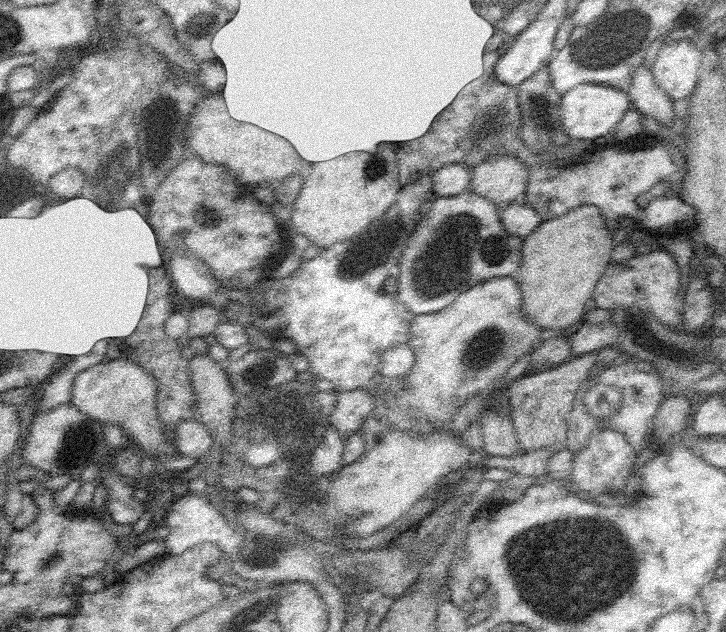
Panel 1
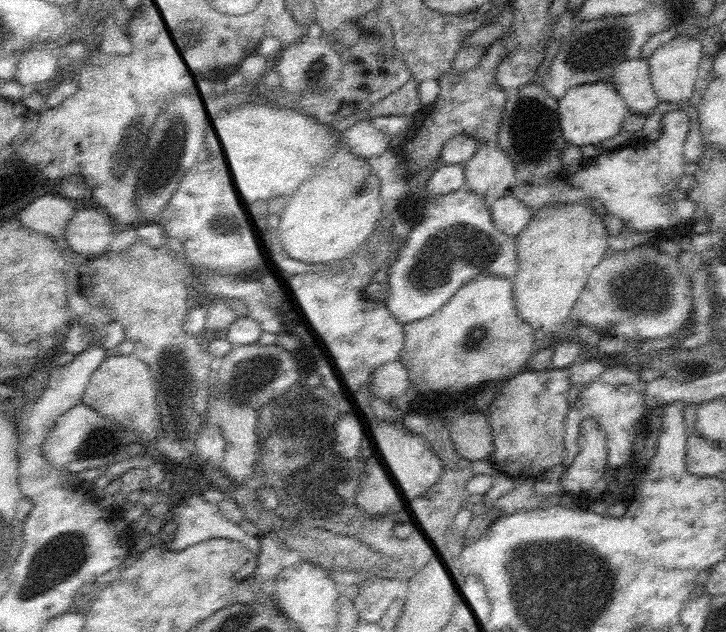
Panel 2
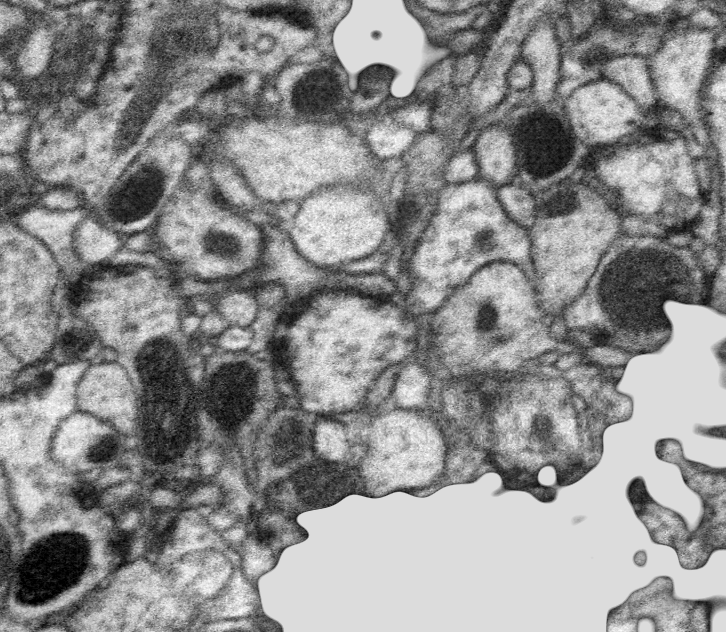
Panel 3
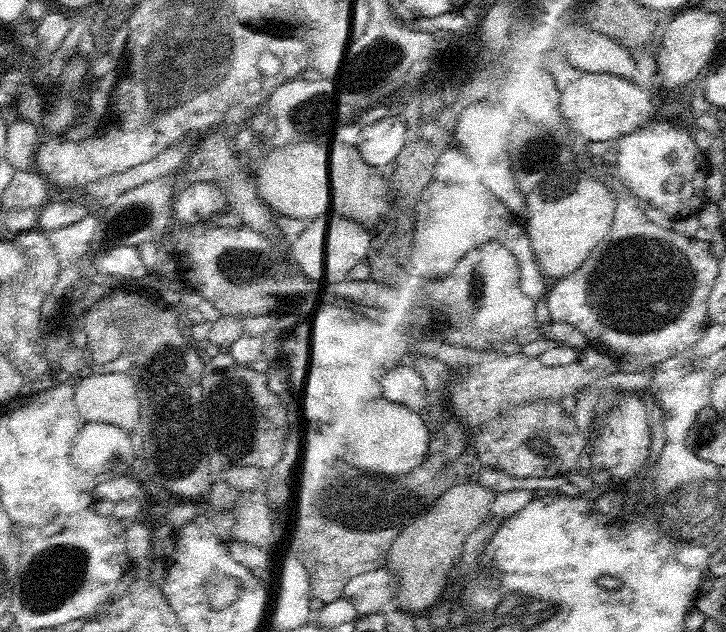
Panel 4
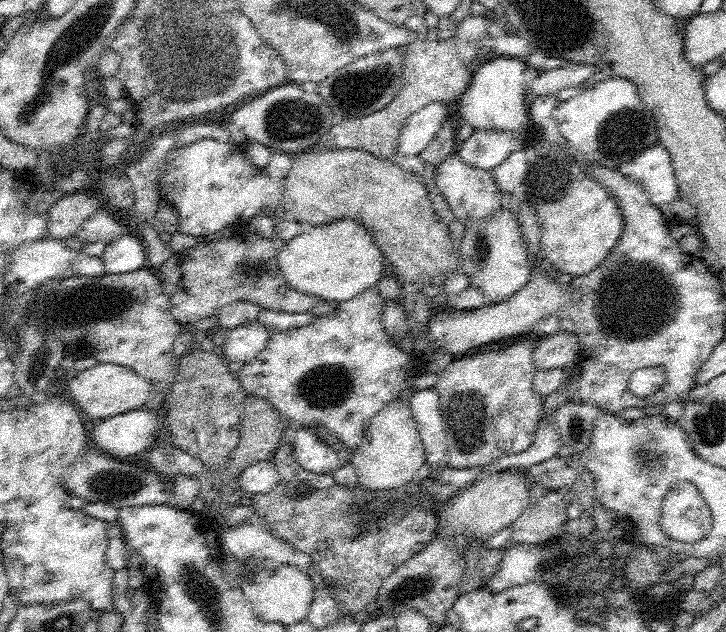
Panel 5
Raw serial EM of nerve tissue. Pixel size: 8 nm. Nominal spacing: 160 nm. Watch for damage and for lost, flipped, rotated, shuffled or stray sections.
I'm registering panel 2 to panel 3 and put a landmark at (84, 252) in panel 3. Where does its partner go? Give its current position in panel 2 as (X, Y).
(93, 247)

